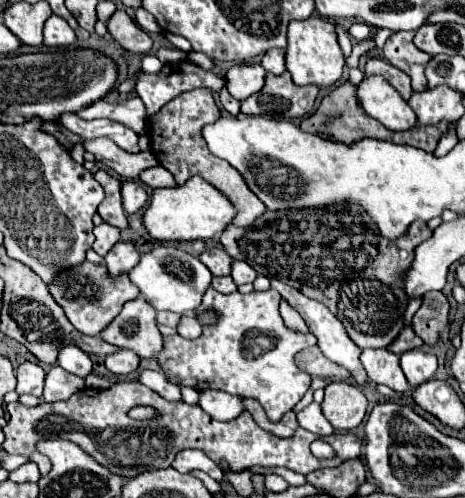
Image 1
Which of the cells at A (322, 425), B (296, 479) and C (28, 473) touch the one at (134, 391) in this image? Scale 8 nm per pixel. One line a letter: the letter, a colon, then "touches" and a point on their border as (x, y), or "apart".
A: touches (315, 433)
B: touches (275, 467)
C: touches (36, 466)

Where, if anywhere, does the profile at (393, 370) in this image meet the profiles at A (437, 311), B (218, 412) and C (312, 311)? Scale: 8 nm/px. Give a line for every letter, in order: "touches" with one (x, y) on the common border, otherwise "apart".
A: apart
B: apart
C: touches (363, 367)

